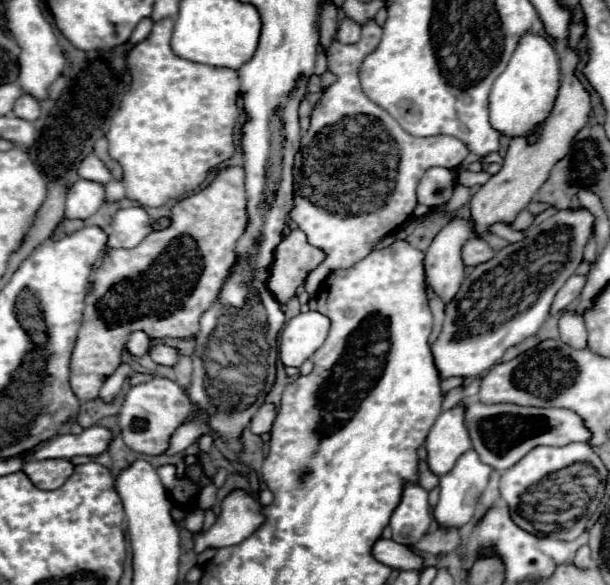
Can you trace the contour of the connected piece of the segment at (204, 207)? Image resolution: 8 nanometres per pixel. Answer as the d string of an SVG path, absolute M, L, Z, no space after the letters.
M228 167L218 173L218 177L198 193L176 203L172 207L172 225L162 231L152 231L134 249L106 249L102 265L94 273L94 283L86 295L86 309L72 363L70 363L70 385L80 401L90 401L98 397L102 387L102 377L110 377L122 363L122 347L128 343L134 331L144 331L150 339L194 339L200 331L200 315L218 299L224 281L238 259L236 241L248 227L248 197L244 189L244 169Z

